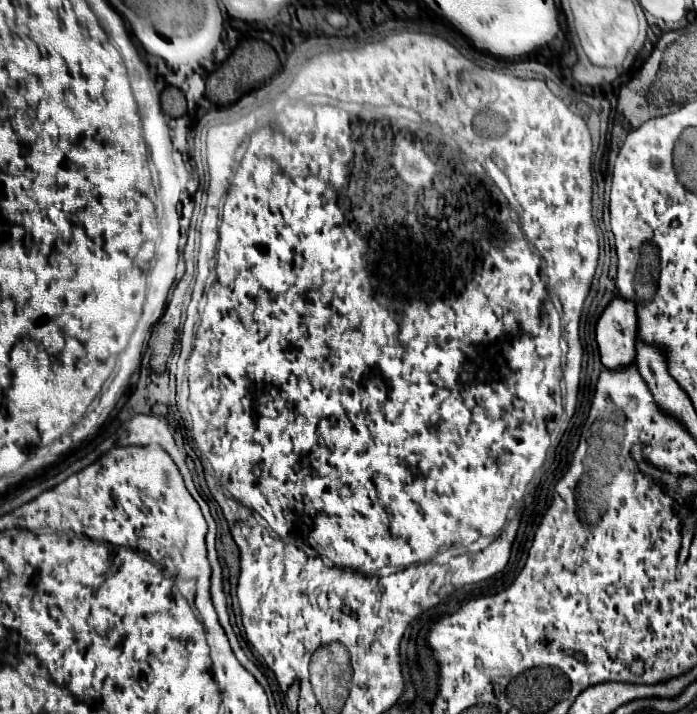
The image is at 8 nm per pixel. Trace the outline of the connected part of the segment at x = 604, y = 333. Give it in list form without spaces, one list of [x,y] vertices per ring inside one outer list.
[[[613,297],[595,325],[595,339],[605,367],[625,367],[635,361],[637,313],[635,301]]]

